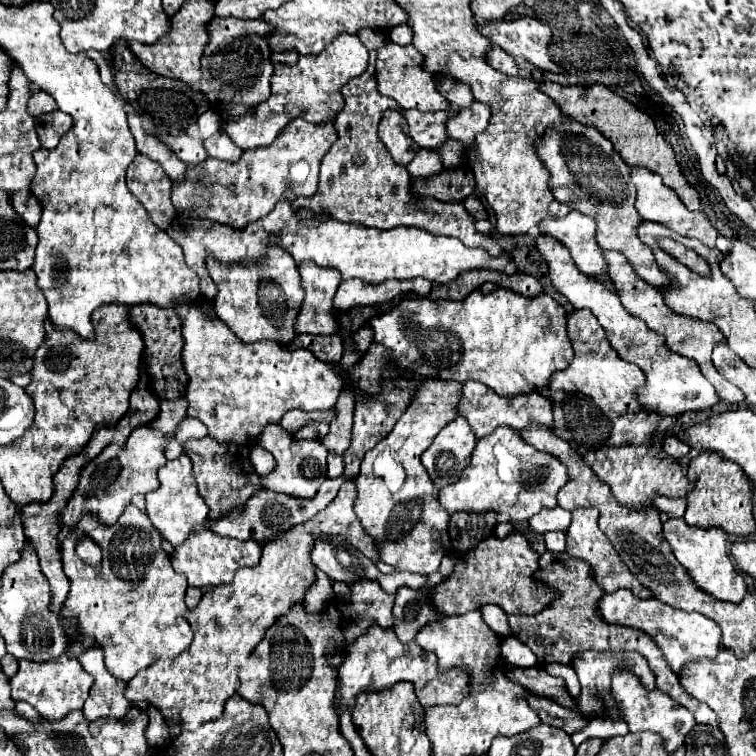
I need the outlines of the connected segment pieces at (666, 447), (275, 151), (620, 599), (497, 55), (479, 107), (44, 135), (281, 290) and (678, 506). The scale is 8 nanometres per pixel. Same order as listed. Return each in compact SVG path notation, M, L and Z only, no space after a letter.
M668 436L666 440L664 440L664 444L662 444L662 450L670 456L670 458L674 458L674 460L680 460L680 458L684 458L688 452L690 452L690 446L686 446L682 440L678 440L676 436Z
M294 118L270 146L244 150L242 158L234 164L214 158L190 164L184 180L172 184L172 204L177 216L208 218L232 228L244 228L264 218L278 200L312 196L318 186L320 162L336 138L330 122L326 126L314 126L304 118Z
M620 588L612 594L604 594L598 600L598 616L608 624L630 626L630 628L636 628L636 630L642 630L644 634L648 634L656 642L656 646L664 654L668 666L676 674L690 660L714 658L718 654L718 646L722 642L722 632L718 630L718 624L714 620L710 620L698 612L688 614L688 612L670 608L668 604L664 604L656 598L642 600L642 598L634 596L628 588Z
M496 46L490 48L486 58L488 58L488 64L494 70L498 70L498 72L502 72L506 76L516 76L518 74L518 66L516 66L514 58L510 54L506 54L502 48L496 48Z
M474 102L470 108L460 110L454 118L450 118L450 138L464 142L466 148L472 146L476 132L484 132L490 122L490 108L482 102Z
M60 110L40 114L36 118L36 132L42 148L56 148L60 138L72 128L72 118Z
M270 250L266 266L226 266L208 256L208 272L218 288L214 312L242 342L274 340L290 344L296 336L296 318L304 302L304 288L294 260L284 250Z
M654 496L654 506L656 506L658 510L668 512L668 516L684 516L684 510L686 510L686 498Z

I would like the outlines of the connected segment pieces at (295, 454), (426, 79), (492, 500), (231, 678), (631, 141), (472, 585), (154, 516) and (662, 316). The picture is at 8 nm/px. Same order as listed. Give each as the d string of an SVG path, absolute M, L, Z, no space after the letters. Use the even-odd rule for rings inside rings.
M270 424L266 426L266 430L260 434L258 442L272 452L276 466L270 474L260 476L260 484L266 490L274 490L274 492L284 492L290 496L298 496L298 498L312 498L318 492L318 486L326 480L326 456L328 450L322 446L322 442L314 442L314 440L300 440L300 442L292 442L290 434L286 430L282 430L282 426L278 424Z
M386 42L382 48L378 48L376 82L378 82L378 92L394 98L400 108L418 108L420 112L436 112L450 108L446 98L438 94L432 74L422 68L422 54L418 54L418 50L414 50L414 46L410 44L400 46L394 42Z
M500 426L498 430L494 430L494 434L476 442L476 458L462 470L458 482L440 488L438 502L450 514L496 512L510 522L522 522L532 518L542 508L554 508L556 494L564 486L566 478L568 474L562 462L522 442L516 430Z
M348 482L326 510L308 522L290 528L284 536L268 540L258 566L242 568L234 582L206 592L200 604L188 614L188 622L194 630L192 644L178 658L152 662L148 668L138 672L128 682L124 696L134 704L148 702L156 706L167 722L181 723L187 731L194 731L204 722L220 718L224 702L238 688L238 670L262 640L264 630L270 628L276 618L286 614L294 602L304 600L306 586L310 586L314 576L314 564L310 562L310 550L314 546L312 536L340 534L360 552L372 552L372 560L378 560L374 540L366 536L352 510L354 498L354 484Z
M540 82L540 92L548 94L558 108L562 110L564 116L574 118L582 124L592 124L596 126L602 134L606 134L606 138L610 138L614 142L614 148L620 152L620 156L624 158L624 162L628 166L644 166L650 172L656 172L662 176L662 180L666 182L668 188L672 188L678 198L690 208L690 210L700 210L700 202L698 202L698 192L688 186L688 182L684 180L678 162L676 162L675 153L669 142L665 142L662 134L656 130L652 118L638 110L636 106L632 106L630 102L626 102L624 98L616 96L610 88L606 88L604 84L576 84L576 86L562 86L556 82Z
M512 532L504 540L490 536L486 542L478 544L478 550L466 552L444 582L430 588L430 604L444 618L466 614L468 610L486 604L496 604L506 614L538 614L552 598L556 598L556 592L542 584L536 586L532 580L532 570L536 568L538 554L520 532Z
M182 454L180 458L172 460L172 462L166 462L158 470L158 480L160 480L160 488L150 492L150 494L146 494L148 518L156 526L156 530L172 546L176 546L178 542L186 540L186 534L190 534L190 530L194 526L206 522L210 510L208 510L204 498L198 492L198 486L194 482L194 474L192 474L192 462L190 462L190 458L186 458L186 454Z
M604 250L602 256L604 256L606 266L608 266L608 278L612 280L614 288L616 288L616 292L618 292L622 304L624 304L624 308L626 308L632 316L644 320L650 330L662 334L662 336L666 338L666 346L668 346L672 352L696 360L698 366L700 366L700 370L702 370L702 374L704 374L704 376L710 380L710 384L716 388L716 394L718 394L720 400L730 402L730 404L742 404L742 402L744 402L744 400L742 400L742 392L740 392L734 384L730 384L726 378L722 378L722 376L716 372L716 368L714 368L714 364L712 364L712 360L710 360L712 348L714 348L718 342L724 342L722 332L720 332L714 324L710 324L710 322L702 322L702 320L692 318L692 316L680 316L680 314L670 312L668 306L662 302L660 290L658 290L656 286L650 286L646 280L638 278L638 274L632 270L632 266L626 262L626 258L624 258L620 252Z

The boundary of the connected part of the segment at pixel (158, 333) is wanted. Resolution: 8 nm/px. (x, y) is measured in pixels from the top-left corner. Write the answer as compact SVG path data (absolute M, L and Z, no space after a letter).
M136 304L130 308L130 324L142 334L144 340L144 368L150 378L150 388L160 400L178 400L186 392L186 372L182 370L180 350L182 350L182 334L180 322L172 308L160 308L156 304Z

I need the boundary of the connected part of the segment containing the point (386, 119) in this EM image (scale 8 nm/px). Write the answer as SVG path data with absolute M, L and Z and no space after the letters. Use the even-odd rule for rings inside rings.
M386 110L382 114L378 136L392 154L394 162L400 166L406 166L410 158L414 158L414 140L408 136L406 118L400 110Z

